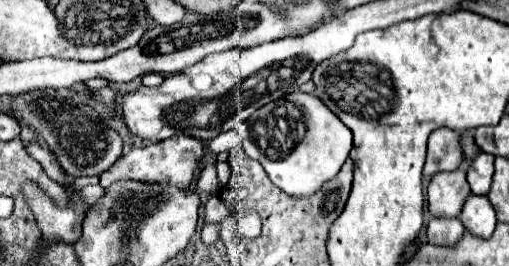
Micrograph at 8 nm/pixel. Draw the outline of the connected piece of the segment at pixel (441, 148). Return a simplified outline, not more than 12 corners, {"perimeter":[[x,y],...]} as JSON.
{"perimeter":[[435,129],[423,179],[463,161],[459,131]]}

